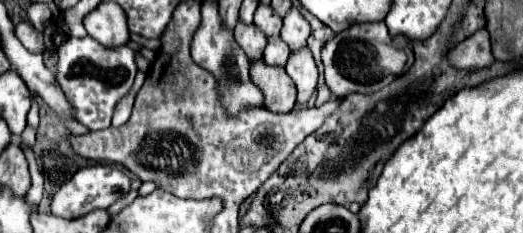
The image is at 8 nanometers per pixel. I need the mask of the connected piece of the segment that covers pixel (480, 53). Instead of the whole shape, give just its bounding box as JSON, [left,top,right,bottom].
[447,28,495,70]

